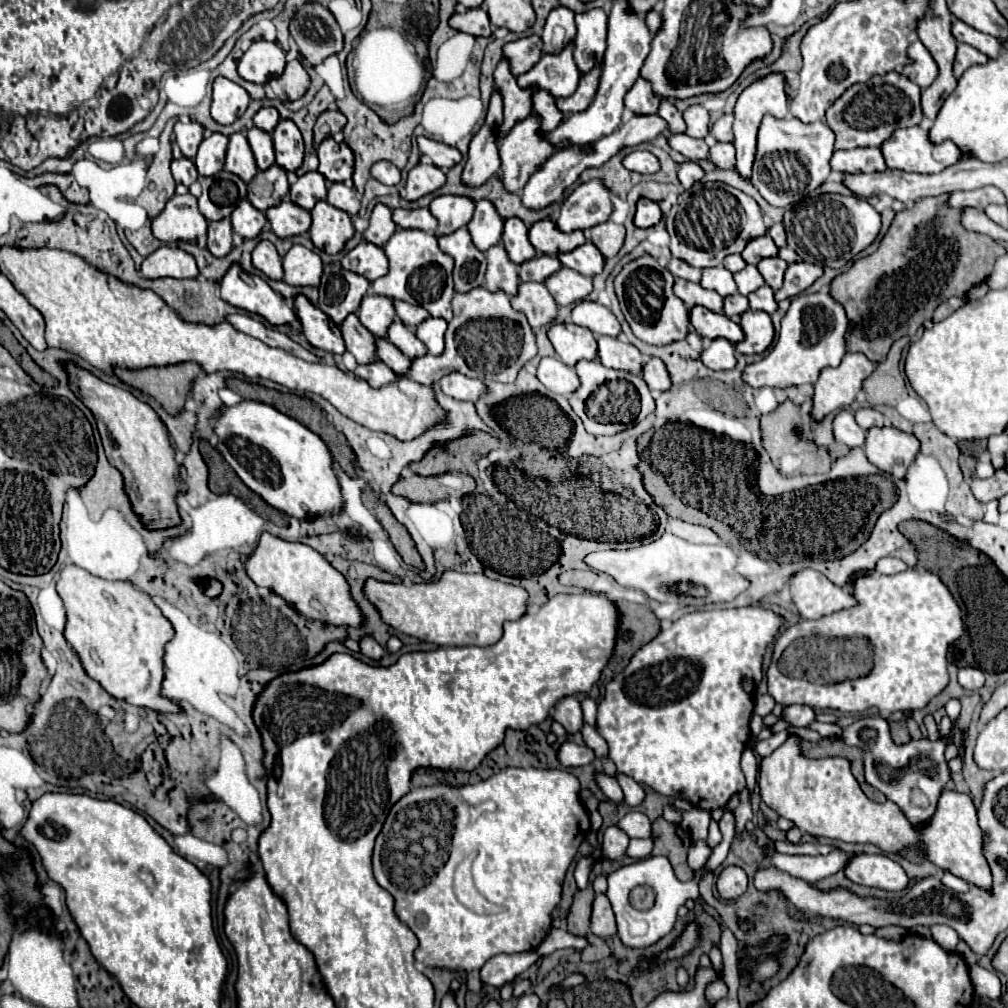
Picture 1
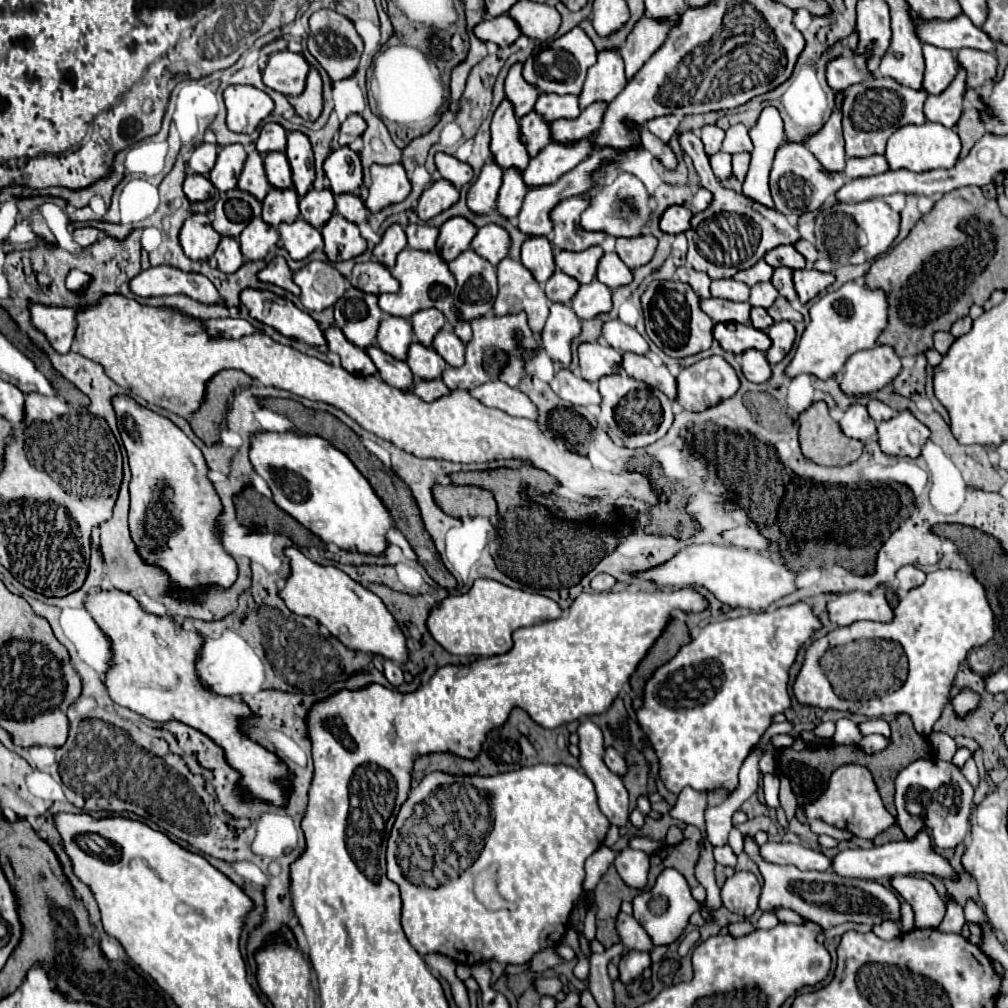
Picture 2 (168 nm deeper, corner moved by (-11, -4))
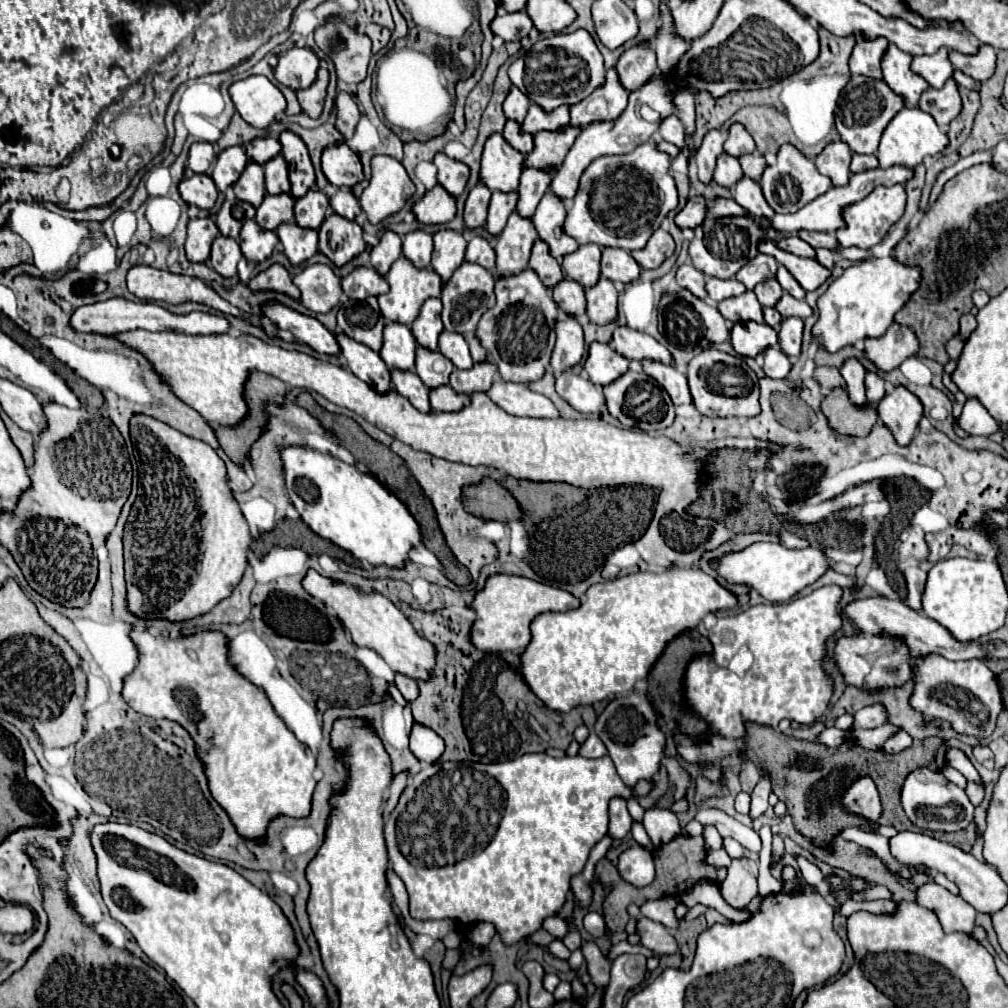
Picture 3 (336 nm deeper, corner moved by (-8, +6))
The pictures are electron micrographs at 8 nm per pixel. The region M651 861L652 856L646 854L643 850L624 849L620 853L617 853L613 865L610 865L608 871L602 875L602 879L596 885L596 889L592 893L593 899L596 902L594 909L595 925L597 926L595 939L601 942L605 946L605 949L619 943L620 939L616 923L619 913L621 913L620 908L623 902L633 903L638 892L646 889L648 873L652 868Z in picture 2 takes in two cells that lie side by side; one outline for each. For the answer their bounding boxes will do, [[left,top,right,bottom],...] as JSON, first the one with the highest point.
[[613,848,652,892],[592,865,638,949]]

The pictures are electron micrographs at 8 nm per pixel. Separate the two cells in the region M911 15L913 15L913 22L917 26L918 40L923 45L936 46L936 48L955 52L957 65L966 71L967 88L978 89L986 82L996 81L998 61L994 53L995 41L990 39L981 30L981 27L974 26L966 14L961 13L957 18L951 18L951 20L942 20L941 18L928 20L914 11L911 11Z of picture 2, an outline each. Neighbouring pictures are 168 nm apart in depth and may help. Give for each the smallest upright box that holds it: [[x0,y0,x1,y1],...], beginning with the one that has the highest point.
[[911,11,995,53],[955,48,998,89]]

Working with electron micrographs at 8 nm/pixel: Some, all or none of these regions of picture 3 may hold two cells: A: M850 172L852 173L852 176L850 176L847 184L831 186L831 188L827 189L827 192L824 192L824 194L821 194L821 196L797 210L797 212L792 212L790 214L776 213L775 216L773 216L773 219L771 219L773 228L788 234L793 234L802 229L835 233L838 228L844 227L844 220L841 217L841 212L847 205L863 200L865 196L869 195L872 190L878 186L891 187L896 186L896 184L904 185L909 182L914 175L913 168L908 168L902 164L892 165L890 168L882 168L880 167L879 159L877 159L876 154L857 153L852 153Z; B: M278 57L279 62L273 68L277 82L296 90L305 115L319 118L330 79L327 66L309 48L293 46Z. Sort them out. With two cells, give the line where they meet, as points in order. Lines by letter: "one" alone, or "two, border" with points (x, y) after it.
A: two, border (879, 167), (865, 169), (852, 173)
B: two, border (321, 63), (316, 69), (316, 76), (313, 82), (308, 87), (296, 90)

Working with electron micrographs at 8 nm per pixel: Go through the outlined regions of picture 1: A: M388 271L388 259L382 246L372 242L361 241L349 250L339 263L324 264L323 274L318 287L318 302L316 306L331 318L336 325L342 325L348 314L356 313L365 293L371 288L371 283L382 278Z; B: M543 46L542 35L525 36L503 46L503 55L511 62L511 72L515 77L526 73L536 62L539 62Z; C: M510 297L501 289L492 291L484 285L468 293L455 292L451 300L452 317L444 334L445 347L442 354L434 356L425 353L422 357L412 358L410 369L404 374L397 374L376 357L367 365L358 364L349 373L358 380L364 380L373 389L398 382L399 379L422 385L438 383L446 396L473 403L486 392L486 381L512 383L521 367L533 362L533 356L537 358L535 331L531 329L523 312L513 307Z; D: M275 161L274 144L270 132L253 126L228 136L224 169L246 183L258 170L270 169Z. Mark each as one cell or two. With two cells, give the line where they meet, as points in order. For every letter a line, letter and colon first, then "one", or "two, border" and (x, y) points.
A: two, border (340, 262), (344, 268), (359, 273), (370, 283)
B: one
C: two, border (438, 382), (450, 371), (459, 371), (464, 375), (484, 382)
D: two, border (245, 131), (245, 137), (258, 169)

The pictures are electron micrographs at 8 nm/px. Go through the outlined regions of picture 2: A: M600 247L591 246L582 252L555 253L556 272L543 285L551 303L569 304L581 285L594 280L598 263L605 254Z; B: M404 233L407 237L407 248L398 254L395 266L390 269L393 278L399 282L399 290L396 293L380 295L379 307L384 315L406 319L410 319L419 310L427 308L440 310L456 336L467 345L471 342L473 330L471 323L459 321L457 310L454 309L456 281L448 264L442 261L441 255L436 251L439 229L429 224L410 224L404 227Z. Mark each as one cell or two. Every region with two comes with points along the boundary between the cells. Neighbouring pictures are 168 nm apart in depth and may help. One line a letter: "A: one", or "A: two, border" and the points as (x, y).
A: two, border (556, 269), (567, 273), (580, 285)
B: two, border (407, 248), (421, 250), (435, 251)

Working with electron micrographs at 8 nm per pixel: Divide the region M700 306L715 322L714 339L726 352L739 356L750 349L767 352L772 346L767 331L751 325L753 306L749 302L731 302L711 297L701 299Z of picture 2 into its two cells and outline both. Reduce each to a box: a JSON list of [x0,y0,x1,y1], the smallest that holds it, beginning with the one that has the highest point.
[[700,297,753,325],[713,322,772,356]]

